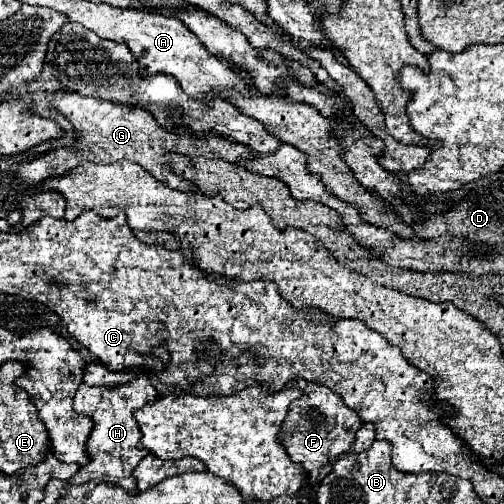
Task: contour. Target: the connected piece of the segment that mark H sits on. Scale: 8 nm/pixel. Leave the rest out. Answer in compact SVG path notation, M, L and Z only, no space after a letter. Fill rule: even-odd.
M146 372L138 374L132 382L118 388L90 388L86 384L80 384L74 396L74 410L80 416L90 416L94 422L94 428L86 446L86 452L90 452L90 462L80 466L80 470L72 476L70 484L86 484L90 480L102 480L102 482L120 486L126 492L138 494L132 472L138 466L138 462L150 452L138 446L140 432L138 432L138 422L134 420L134 412L142 408L144 404L154 402L156 396L158 392L150 384L150 378Z

